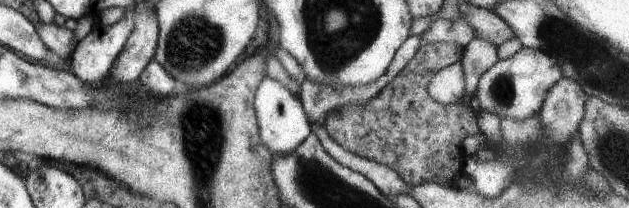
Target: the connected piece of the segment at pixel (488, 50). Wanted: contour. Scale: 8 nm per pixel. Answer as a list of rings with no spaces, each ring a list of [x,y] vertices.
[[[474,37],[462,50],[460,57],[463,67],[463,81],[465,81],[465,93],[461,95],[461,105],[468,105],[469,98],[474,93],[479,77],[497,63],[497,49],[492,43]]]

